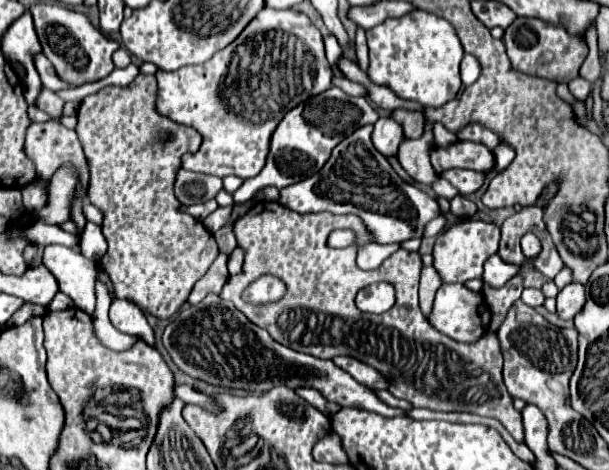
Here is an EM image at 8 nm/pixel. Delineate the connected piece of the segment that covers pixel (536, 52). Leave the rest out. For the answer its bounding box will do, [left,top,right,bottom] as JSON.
[504,17,588,83]

